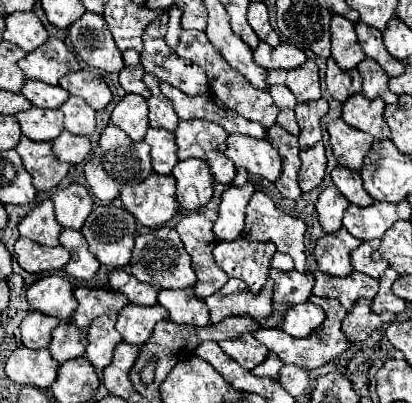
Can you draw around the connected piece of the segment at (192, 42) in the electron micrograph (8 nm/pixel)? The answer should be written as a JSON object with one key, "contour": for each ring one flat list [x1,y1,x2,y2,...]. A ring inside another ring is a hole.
{"contour":[[182,32,180,34,180,42,176,46,176,54,184,60,190,60,194,64,198,64,200,68,204,68,204,72,208,74,208,86,212,90,214,96,218,96,230,110,234,110,236,114,254,120,254,122,262,122,266,128,276,124,278,118,278,108,272,100,272,96,268,92,260,92,256,88,252,88,252,84,248,84,244,80,244,76,240,72,236,72,222,56,220,50,208,40,206,32]]}

